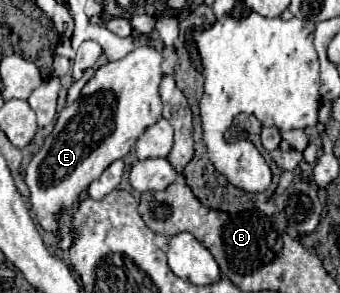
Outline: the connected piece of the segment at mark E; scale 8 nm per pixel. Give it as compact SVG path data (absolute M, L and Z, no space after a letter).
M151 45L135 47L123 59L101 65L81 89L79 99L59 113L51 135L31 159L25 175L31 191L31 209L47 231L57 229L59 211L73 209L79 193L113 161L125 157L143 131L161 119L161 61L161 53Z

